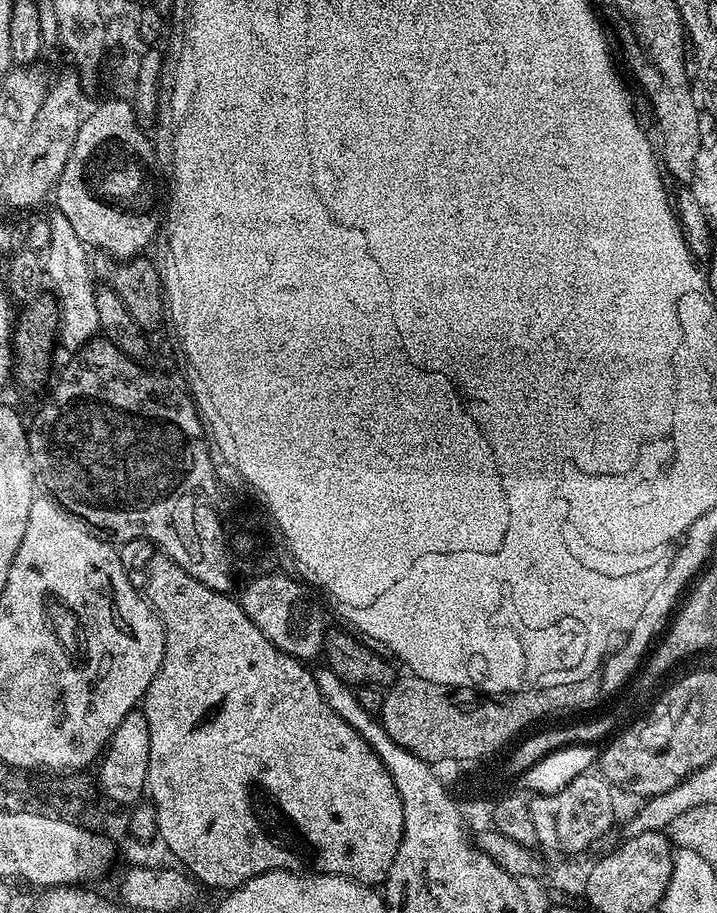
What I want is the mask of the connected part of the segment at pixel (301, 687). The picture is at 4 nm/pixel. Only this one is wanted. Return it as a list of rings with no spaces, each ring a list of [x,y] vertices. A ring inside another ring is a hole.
[[[131,540],[131,541],[130,541],[130,542],[126,542],[126,543],[125,543],[125,544],[121,544],[121,545],[119,545],[119,548],[118,548],[118,551],[119,551],[119,554],[120,554],[120,558],[121,558],[121,562],[122,562],[122,569],[123,569],[123,570],[125,570],[125,572],[126,572],[126,577],[128,577],[128,579],[129,579],[129,580],[130,580],[130,582],[131,582],[131,583],[132,583],[132,584],[133,584],[133,586],[134,586],[134,590],[136,590],[136,591],[138,591],[138,592],[140,592],[140,595],[142,595],[142,596],[143,596],[143,597],[144,597],[144,599],[145,599],[145,600],[147,600],[147,602],[148,602],[148,605],[149,605],[149,607],[151,607],[151,608],[152,608],[152,609],[153,609],[153,611],[155,611],[155,612],[156,612],[156,613],[157,613],[157,615],[159,615],[159,616],[160,616],[160,620],[161,620],[161,622],[162,622],[162,623],[163,623],[163,624],[164,624],[164,657],[163,657],[163,658],[162,658],[162,666],[161,666],[161,667],[160,667],[160,669],[159,669],[159,670],[158,670],[158,674],[157,674],[157,675],[156,675],[156,677],[155,677],[155,678],[154,678],[154,682],[150,682],[150,686],[149,686],[149,687],[148,687],[148,689],[147,689],[147,690],[146,690],[146,694],[145,694],[145,695],[144,695],[144,699],[143,699],[143,701],[142,701],[142,711],[143,711],[143,714],[144,714],[144,717],[145,717],[145,718],[146,718],[146,722],[147,722],[147,723],[148,723],[148,725],[149,725],[149,726],[150,726],[150,766],[149,766],[149,767],[148,767],[148,782],[147,782],[147,785],[146,785],[146,792],[147,792],[147,795],[148,795],[148,796],[149,796],[149,797],[150,797],[150,796],[151,796],[151,795],[152,795],[152,799],[150,799],[150,804],[151,804],[151,806],[153,806],[153,807],[154,807],[154,808],[155,808],[155,810],[156,810],[156,831],[157,831],[157,833],[158,833],[158,836],[159,836],[159,839],[161,839],[161,838],[162,838],[162,839],[164,839],[164,844],[165,844],[165,846],[166,846],[166,847],[168,847],[168,848],[169,848],[169,850],[170,850],[170,851],[172,851],[172,852],[173,852],[173,854],[174,854],[174,855],[176,855],[176,856],[177,856],[177,858],[178,858],[178,859],[180,859],[180,860],[181,860],[181,862],[180,862],[180,861],[179,861],[179,863],[180,863],[180,864],[181,864],[181,865],[183,865],[183,867],[184,867],[184,868],[185,868],[185,869],[187,869],[187,871],[188,871],[188,872],[189,872],[189,873],[191,873],[191,875],[192,875],[192,876],[193,876],[193,877],[195,877],[195,879],[196,879],[196,880],[197,880],[197,881],[199,881],[199,883],[200,883],[200,884],[201,884],[201,885],[203,885],[203,887],[204,887],[204,884],[205,884],[205,886],[206,886],[206,887],[208,887],[208,888],[224,888],[224,889],[223,889],[223,890],[231,890],[231,889],[233,889],[233,888],[239,888],[239,887],[240,887],[240,885],[242,885],[242,884],[245,884],[245,882],[247,882],[247,881],[248,881],[248,880],[249,880],[249,879],[250,879],[250,878],[254,878],[254,877],[255,877],[255,876],[260,876],[260,875],[262,875],[262,873],[263,873],[263,872],[275,872],[275,871],[277,871],[277,870],[283,870],[283,871],[286,871],[286,872],[302,872],[302,873],[307,873],[307,872],[309,872],[309,873],[312,873],[312,874],[327,874],[327,875],[330,875],[330,876],[346,876],[346,877],[348,877],[348,879],[350,879],[350,880],[356,880],[356,881],[358,881],[358,883],[359,883],[359,884],[366,884],[366,885],[369,885],[369,886],[380,886],[380,885],[383,885],[383,883],[384,883],[384,879],[385,879],[385,878],[386,878],[386,877],[388,877],[388,871],[389,871],[389,870],[390,870],[390,866],[391,866],[391,865],[392,865],[392,863],[393,863],[393,862],[394,862],[394,854],[398,854],[398,846],[399,846],[399,845],[400,845],[400,839],[401,839],[401,838],[402,838],[402,830],[403,830],[403,829],[404,829],[404,815],[403,815],[403,814],[402,814],[402,806],[403,806],[403,805],[404,805],[404,804],[403,804],[403,803],[402,803],[402,802],[401,802],[401,800],[400,800],[400,795],[399,795],[399,794],[398,794],[398,790],[397,790],[397,789],[396,789],[396,787],[395,787],[395,786],[394,786],[394,782],[393,782],[393,781],[392,781],[392,776],[391,776],[391,775],[390,775],[390,774],[389,774],[389,773],[388,773],[388,771],[387,771],[387,770],[386,770],[386,766],[385,766],[385,765],[384,765],[384,763],[382,763],[382,761],[380,761],[380,759],[379,759],[379,758],[378,758],[378,754],[374,754],[374,750],[373,750],[373,749],[372,749],[372,748],[371,748],[371,747],[370,747],[370,746],[369,746],[369,744],[367,744],[367,743],[366,743],[366,742],[365,742],[365,741],[364,741],[364,740],[363,740],[363,739],[362,739],[362,737],[361,737],[361,736],[360,736],[360,735],[359,735],[359,734],[358,734],[358,730],[354,730],[354,726],[350,726],[350,725],[349,725],[349,724],[347,724],[347,723],[346,723],[346,722],[342,722],[342,718],[338,718],[338,714],[334,714],[334,710],[330,710],[330,706],[326,706],[326,698],[325,698],[325,697],[324,697],[324,692],[323,692],[323,691],[322,691],[322,688],[319,688],[319,686],[318,686],[318,685],[316,685],[316,680],[315,680],[315,678],[314,678],[314,677],[312,677],[312,676],[311,676],[311,674],[310,674],[310,673],[308,673],[308,672],[307,672],[307,670],[306,670],[306,669],[304,669],[304,668],[307,668],[307,667],[305,667],[305,665],[304,665],[304,664],[303,664],[303,663],[301,663],[301,661],[298,661],[298,660],[296,660],[296,659],[295,659],[295,658],[293,658],[293,656],[291,656],[291,655],[290,655],[290,654],[286,654],[286,653],[285,653],[285,652],[283,652],[283,651],[282,651],[282,650],[278,650],[278,649],[277,649],[277,648],[276,648],[276,647],[275,647],[275,646],[274,646],[274,642],[270,642],[270,638],[266,638],[266,634],[262,634],[262,630],[258,630],[258,626],[254,626],[254,622],[250,622],[250,618],[249,618],[249,617],[248,617],[248,616],[247,616],[247,614],[246,614],[246,613],[244,613],[244,612],[243,612],[243,611],[242,611],[242,609],[240,609],[240,602],[239,602],[239,599],[236,599],[236,598],[233,598],[233,597],[232,597],[232,596],[231,596],[231,595],[228,595],[228,594],[225,594],[225,593],[223,593],[223,592],[215,592],[215,591],[214,591],[214,590],[210,590],[210,586],[202,586],[202,582],[198,582],[198,578],[190,578],[190,574],[186,574],[186,570],[182,570],[182,566],[178,566],[178,565],[177,565],[177,564],[176,564],[176,563],[175,563],[175,562],[173,562],[173,560],[172,560],[172,559],[170,559],[170,557],[168,557],[168,555],[166,555],[166,553],[164,553],[164,551],[163,551],[163,550],[162,550],[162,549],[161,549],[161,548],[159,548],[159,546],[158,546],[158,545],[157,545],[157,544],[151,544],[151,542],[150,542],[150,541],[148,541],[148,540]]]

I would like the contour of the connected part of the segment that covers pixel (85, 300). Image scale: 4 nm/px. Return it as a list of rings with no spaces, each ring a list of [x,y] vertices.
[[[53,211],[51,215],[47,217],[50,238],[46,251],[46,276],[51,287],[53,284],[57,288],[54,303],[58,309],[58,340],[71,350],[79,350],[89,340],[97,339],[100,332],[97,285],[92,275],[90,249],[82,242],[82,238],[78,238],[78,234],[74,234],[66,214]]]

